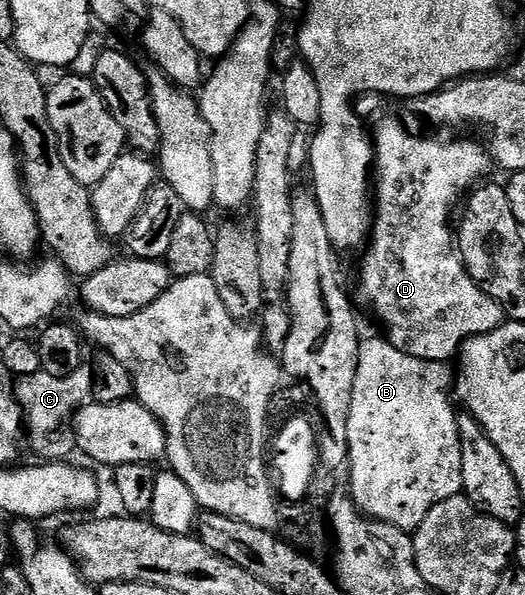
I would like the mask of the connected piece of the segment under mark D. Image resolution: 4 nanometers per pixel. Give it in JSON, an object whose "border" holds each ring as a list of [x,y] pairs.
{"border":[[[383,117],[378,127],[374,130],[374,154],[376,159],[376,173],[372,178],[372,202],[376,209],[372,214],[372,229],[368,235],[368,245],[365,247],[366,255],[362,258],[362,271],[358,274],[358,294],[362,297],[362,302],[370,306],[370,310],[382,321],[385,337],[400,352],[408,352],[408,356],[416,356],[420,360],[432,360],[433,362],[449,363],[461,351],[462,345],[470,338],[475,338],[481,334],[487,334],[501,326],[504,321],[504,311],[502,305],[492,296],[488,296],[472,280],[472,276],[466,270],[466,265],[462,262],[462,256],[455,249],[456,234],[450,230],[450,217],[454,214],[454,205],[458,202],[458,197],[469,195],[483,181],[482,178],[492,167],[492,159],[489,149],[481,141],[478,142],[441,142],[438,138],[421,138],[418,134],[413,134],[404,123],[398,118]]]}

